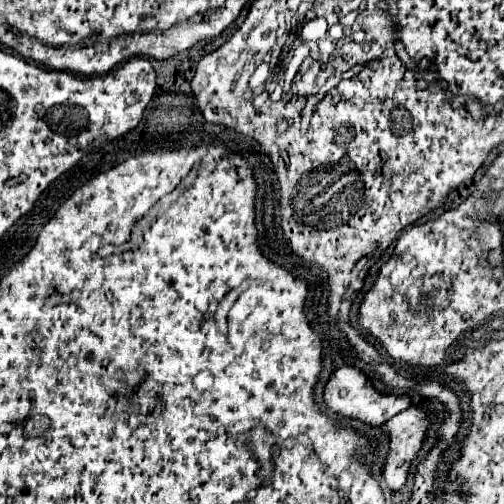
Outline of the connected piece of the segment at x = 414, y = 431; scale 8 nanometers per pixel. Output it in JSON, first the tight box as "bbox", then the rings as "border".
{"bbox":[382,406,430,490],"border":[[[410,406],[382,426],[390,446],[382,466],[382,478],[390,490],[400,490],[404,486],[410,462],[416,458],[428,424],[430,416],[416,406]]]}

